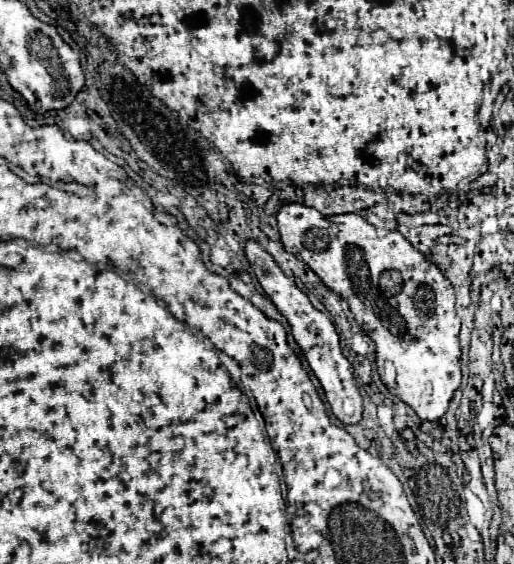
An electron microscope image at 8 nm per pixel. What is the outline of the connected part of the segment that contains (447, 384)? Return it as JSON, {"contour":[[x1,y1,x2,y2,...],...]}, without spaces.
{"contour":[[285,204,277,214,277,222,285,250,303,260,327,288,331,288,349,304,357,324,361,324,365,334,371,336,377,346,377,366,383,366,385,360,391,360,397,380,397,386,391,392,409,404,421,420,441,420,455,390,461,385,461,321,455,314,453,286,443,276,443,272,433,262,429,272,425,266,427,258,415,250,397,230,389,232,385,238,377,238,375,228,357,214,321,216,315,208,307,208,303,204]]}

